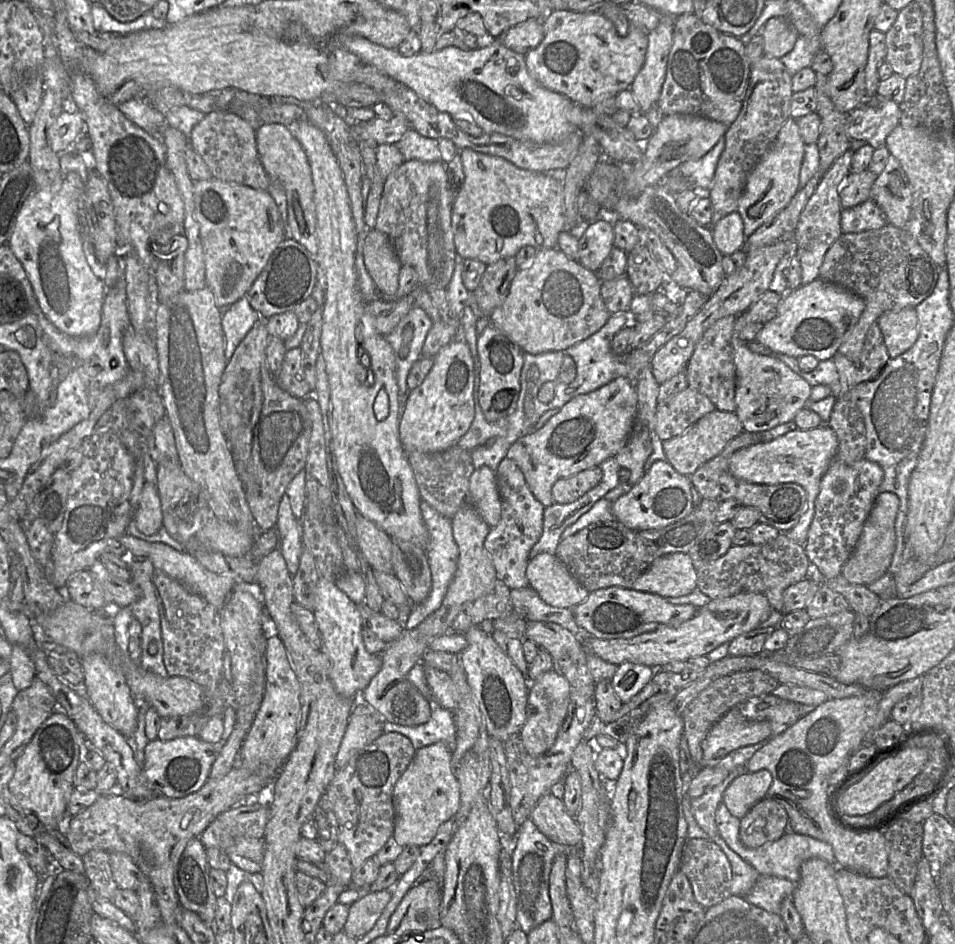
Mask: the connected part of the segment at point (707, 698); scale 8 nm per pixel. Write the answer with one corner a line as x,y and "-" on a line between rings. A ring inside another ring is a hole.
744,670
734,672
729,675
719,677
701,691
693,699
682,713
684,722
683,735
686,737
689,753
695,768
701,767
702,761
702,742
707,736
711,727
731,708
740,703
753,703
760,696
770,694
780,683
768,673
760,670

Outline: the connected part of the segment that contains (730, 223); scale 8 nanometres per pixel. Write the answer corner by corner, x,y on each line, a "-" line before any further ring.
732,212
711,227
713,240
723,256
740,250
746,237
743,233
743,221
737,212

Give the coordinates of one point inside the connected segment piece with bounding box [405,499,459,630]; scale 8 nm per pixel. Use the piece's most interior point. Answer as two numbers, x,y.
442,552

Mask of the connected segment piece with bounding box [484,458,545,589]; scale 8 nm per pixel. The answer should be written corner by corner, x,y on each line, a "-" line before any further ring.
504,458
496,470
496,481
501,500
501,518
485,538
484,548
492,560
497,578
510,589
529,586
526,569
529,553
543,532
545,507
528,488
524,474
512,459

